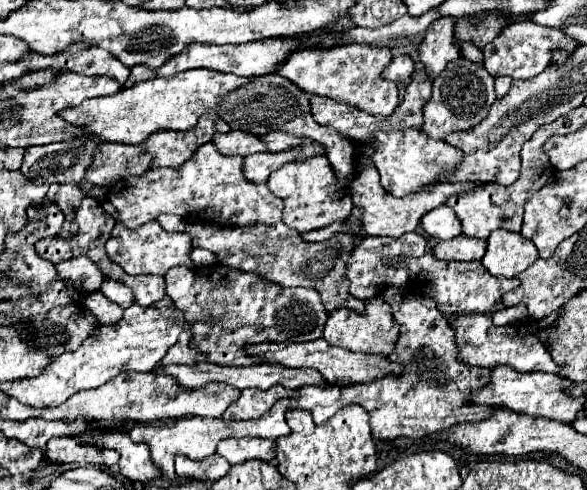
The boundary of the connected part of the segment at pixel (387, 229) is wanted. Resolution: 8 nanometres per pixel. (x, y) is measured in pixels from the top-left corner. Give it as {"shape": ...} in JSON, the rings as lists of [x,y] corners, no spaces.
{"shape":[[[365,164],[361,166],[359,174],[353,178],[349,190],[351,190],[351,198],[353,198],[353,204],[359,206],[363,210],[363,228],[361,228],[361,234],[363,236],[401,236],[405,232],[413,232],[417,228],[417,224],[421,222],[421,218],[441,206],[441,204],[447,204],[447,200],[451,196],[461,196],[461,194],[467,194],[471,190],[477,190],[477,188],[485,188],[487,184],[481,184],[481,182],[441,182],[441,184],[435,184],[431,186],[429,190],[419,190],[415,194],[409,194],[409,196],[403,196],[403,198],[395,198],[391,194],[387,194],[383,190],[383,186],[379,184],[379,176],[377,176],[377,170],[373,164]]]}

